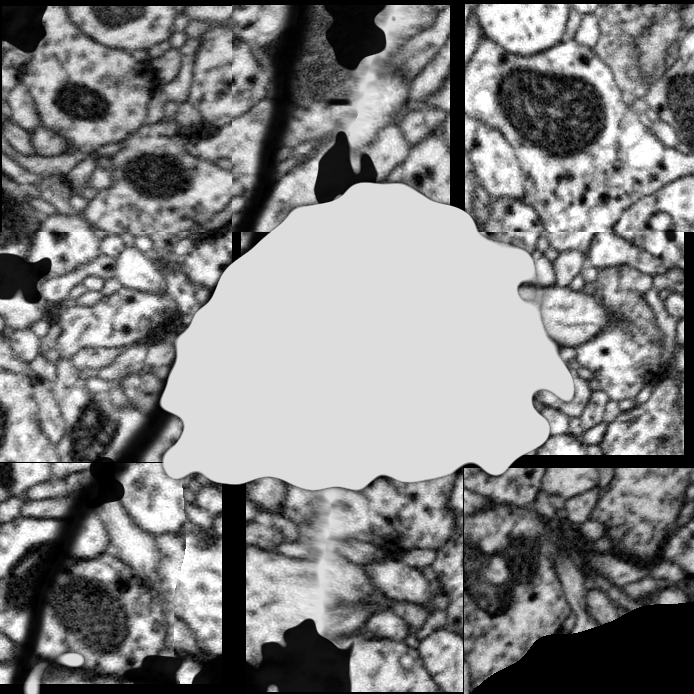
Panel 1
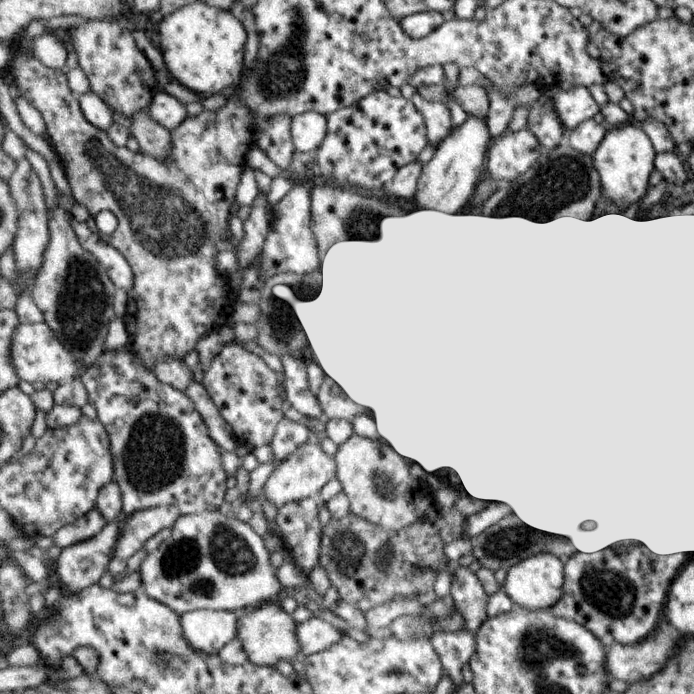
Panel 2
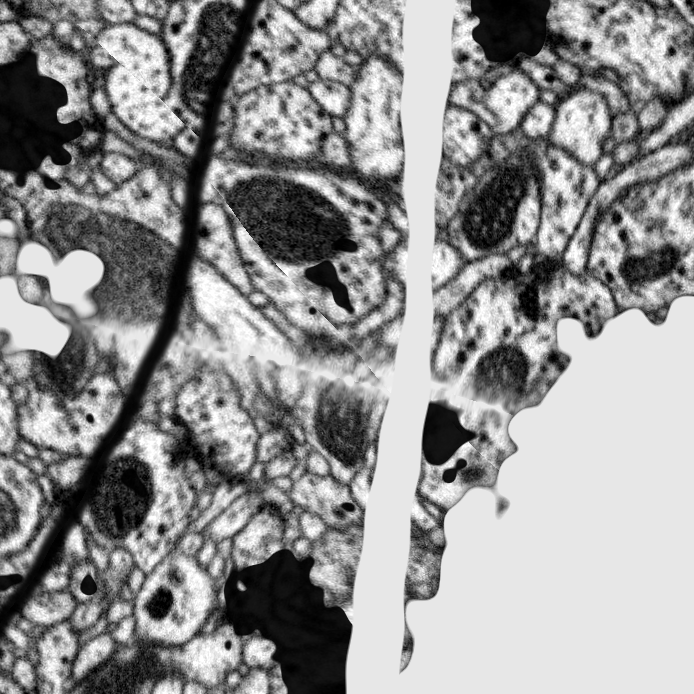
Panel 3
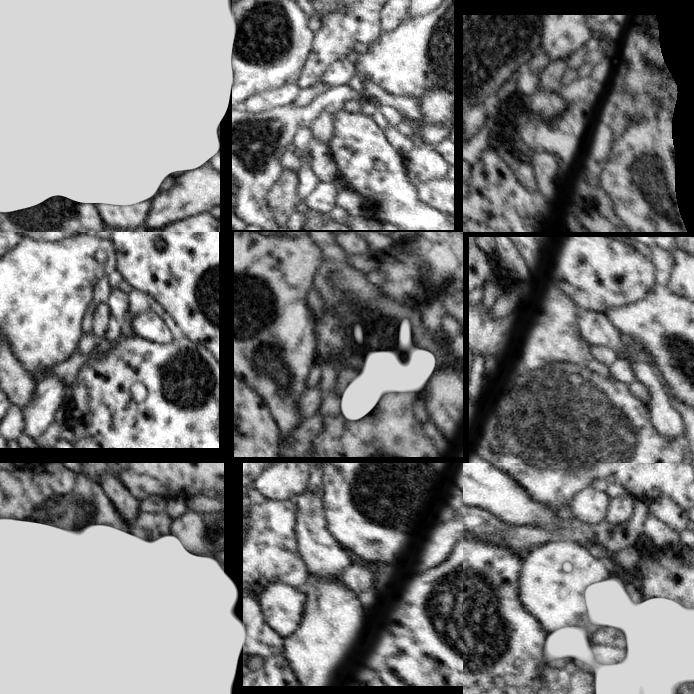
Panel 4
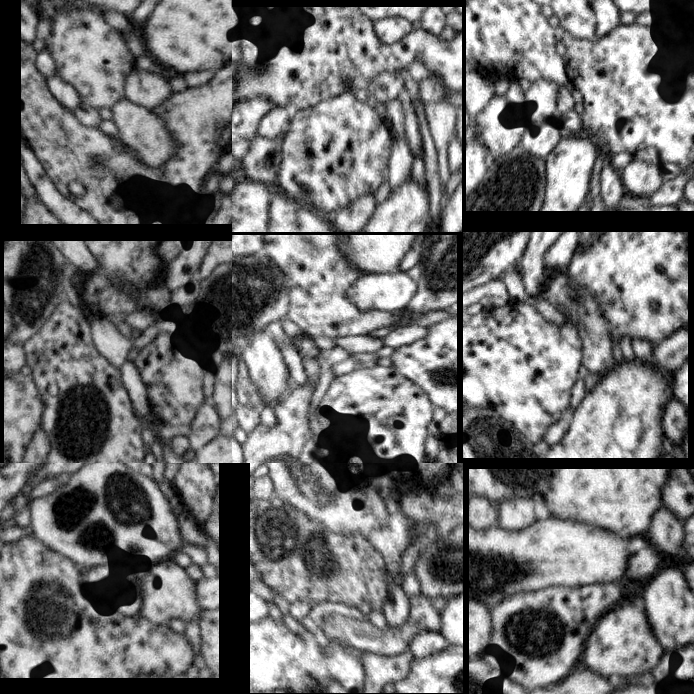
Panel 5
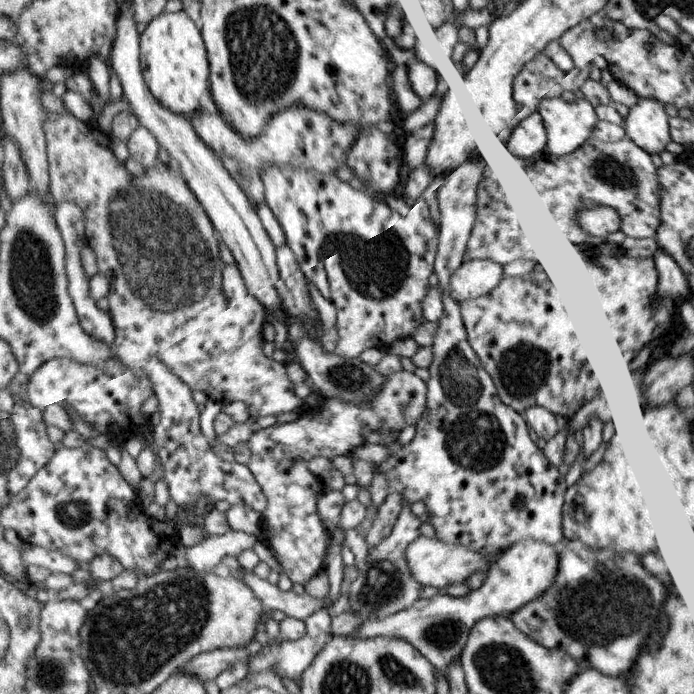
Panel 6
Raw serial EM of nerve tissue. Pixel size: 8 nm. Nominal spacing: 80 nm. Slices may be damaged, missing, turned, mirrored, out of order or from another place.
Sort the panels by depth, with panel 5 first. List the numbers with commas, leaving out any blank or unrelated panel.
5, 2, 3, 1, 4, 6

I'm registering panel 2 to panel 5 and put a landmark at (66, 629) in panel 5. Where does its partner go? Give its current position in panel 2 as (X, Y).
(184, 676)

